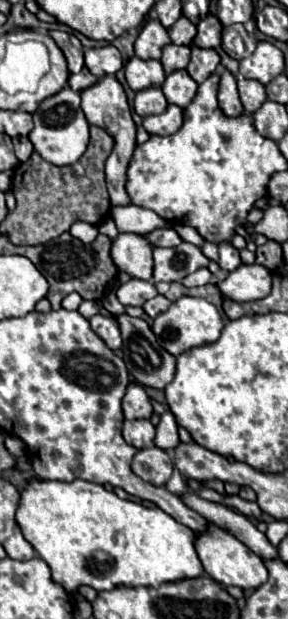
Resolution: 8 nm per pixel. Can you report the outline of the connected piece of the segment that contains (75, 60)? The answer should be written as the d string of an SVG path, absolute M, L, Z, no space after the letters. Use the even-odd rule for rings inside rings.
M49 31L49 35L55 39L59 49L63 51L63 55L69 63L69 71L79 73L83 69L83 45L81 45L81 41L75 35L65 33L65 31Z

